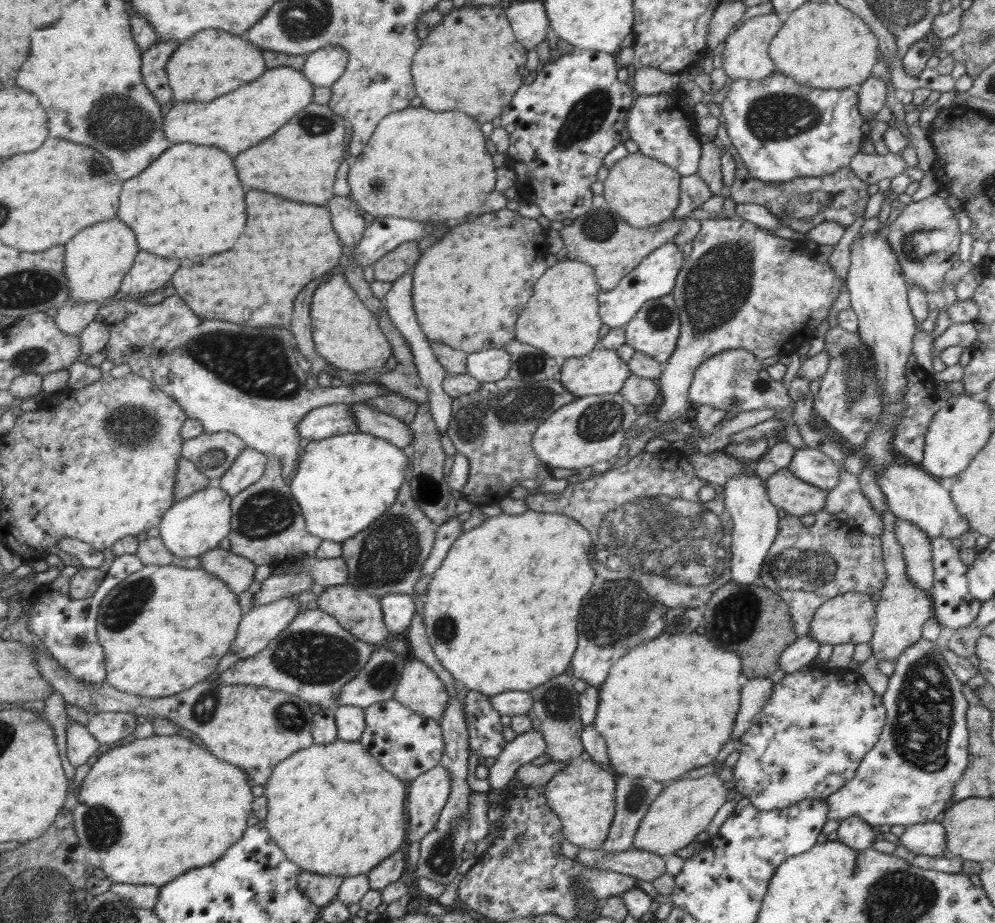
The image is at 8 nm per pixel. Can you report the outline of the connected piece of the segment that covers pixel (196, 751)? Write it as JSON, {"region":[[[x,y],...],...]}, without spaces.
{"region":[[[178,734],[152,735],[126,746],[113,746],[89,772],[72,811],[74,829],[89,865],[101,868],[114,883],[162,887],[190,869],[216,862],[248,827],[255,798],[246,774]]]}

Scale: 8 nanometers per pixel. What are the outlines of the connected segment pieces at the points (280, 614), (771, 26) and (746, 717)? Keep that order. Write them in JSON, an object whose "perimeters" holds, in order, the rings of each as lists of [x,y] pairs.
{"perimeters":[[[[290,596],[252,607],[242,618],[229,652],[244,658],[265,650],[274,638],[291,625],[300,606],[294,596]]],[[[776,13],[762,14],[748,18],[740,23],[724,40],[722,47],[718,50],[722,54],[722,67],[728,78],[756,80],[768,76],[776,71],[776,65],[768,53],[768,46],[772,38],[782,28],[784,17]]],[[[770,677],[750,678],[743,680],[742,684],[744,684],[742,700],[740,700],[738,715],[734,719],[734,731],[732,731],[730,740],[739,741],[744,736],[744,732],[752,726],[754,718],[760,714],[760,710],[770,700],[775,688],[775,684]]]]}

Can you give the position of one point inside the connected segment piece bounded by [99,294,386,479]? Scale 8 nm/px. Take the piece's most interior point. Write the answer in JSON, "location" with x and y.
{"location":[246,381]}

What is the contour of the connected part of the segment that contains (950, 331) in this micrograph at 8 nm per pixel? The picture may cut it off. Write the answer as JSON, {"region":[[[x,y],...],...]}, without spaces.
{"region":[[[973,322],[953,323],[945,332],[937,336],[933,343],[932,364],[935,372],[942,372],[947,366],[940,360],[940,351],[948,345],[960,345],[964,348],[972,347],[978,338],[978,330]]]}

